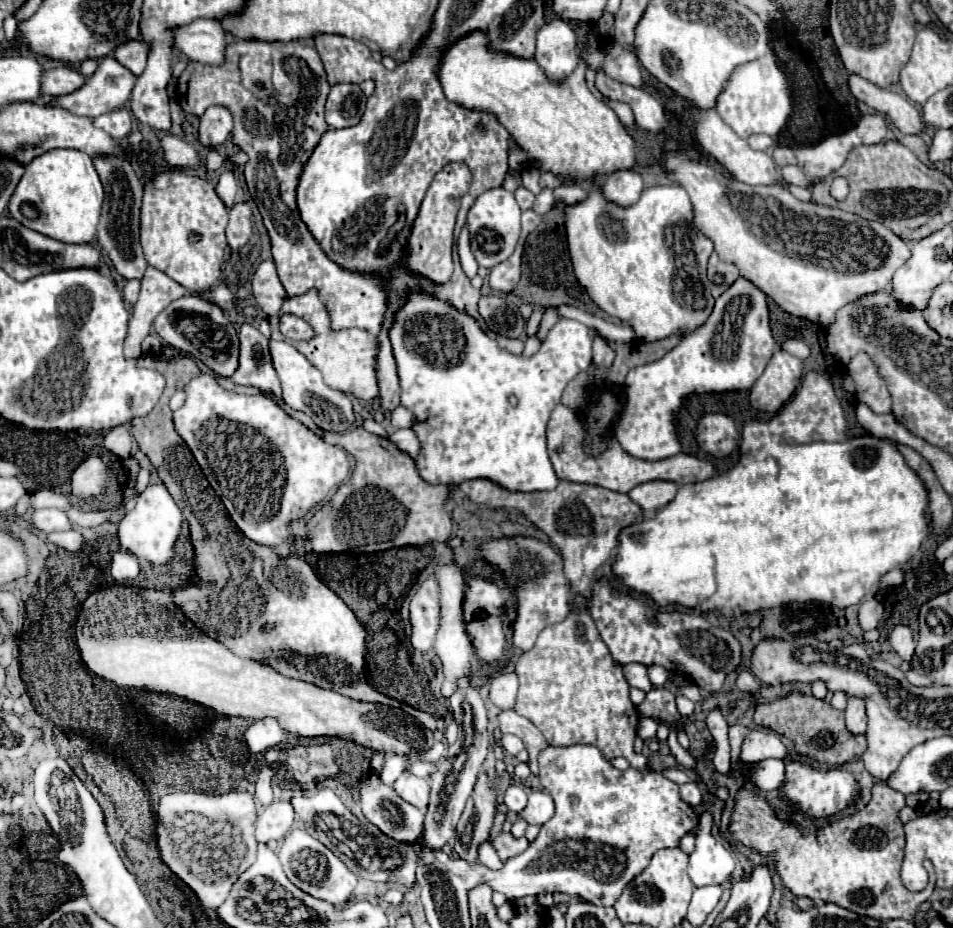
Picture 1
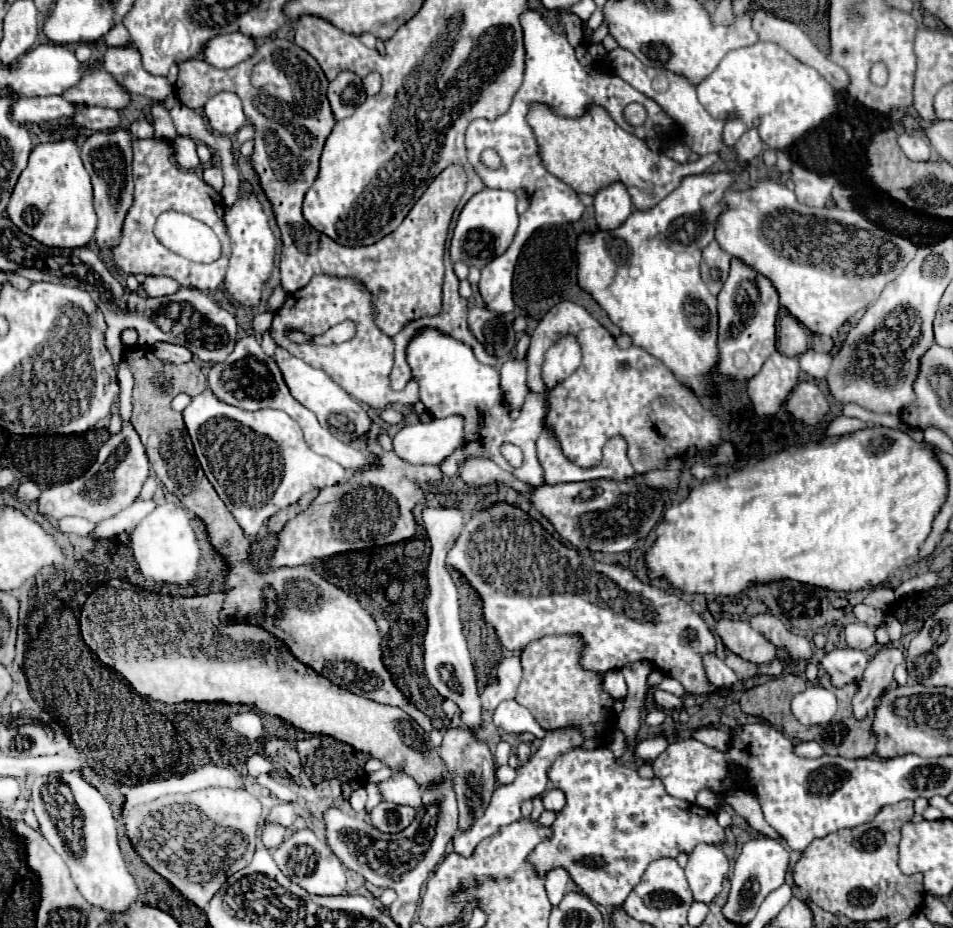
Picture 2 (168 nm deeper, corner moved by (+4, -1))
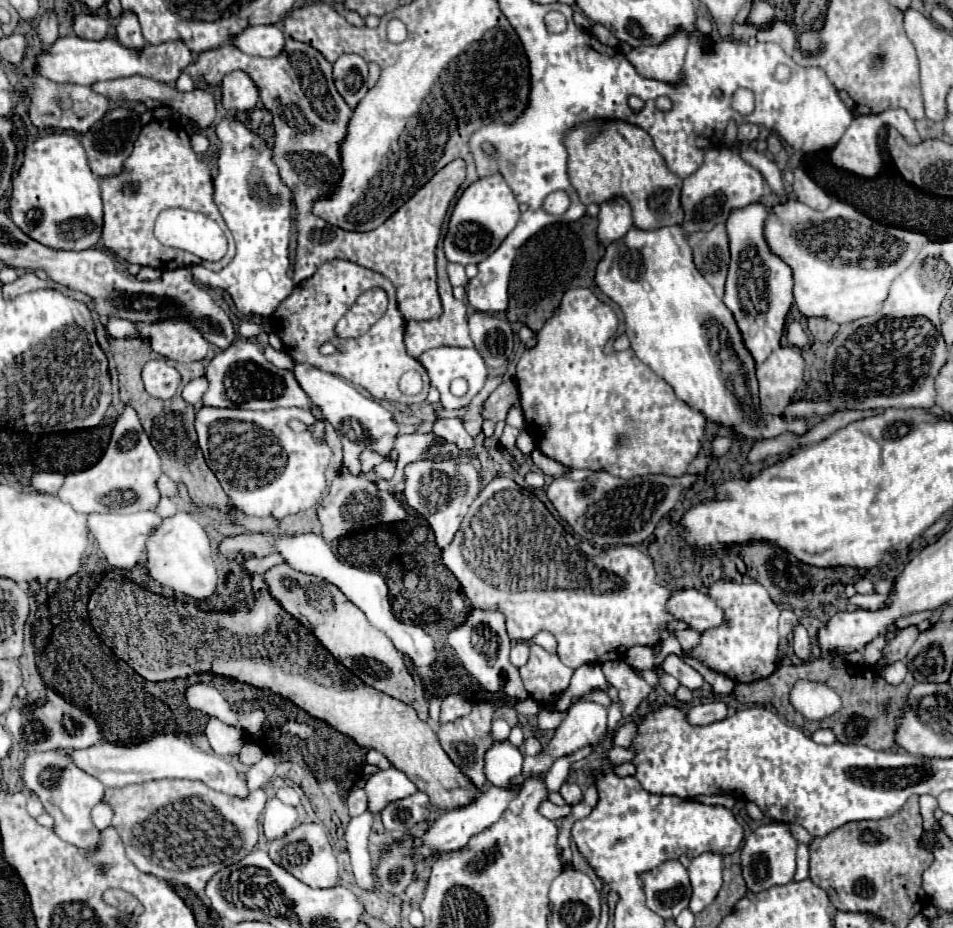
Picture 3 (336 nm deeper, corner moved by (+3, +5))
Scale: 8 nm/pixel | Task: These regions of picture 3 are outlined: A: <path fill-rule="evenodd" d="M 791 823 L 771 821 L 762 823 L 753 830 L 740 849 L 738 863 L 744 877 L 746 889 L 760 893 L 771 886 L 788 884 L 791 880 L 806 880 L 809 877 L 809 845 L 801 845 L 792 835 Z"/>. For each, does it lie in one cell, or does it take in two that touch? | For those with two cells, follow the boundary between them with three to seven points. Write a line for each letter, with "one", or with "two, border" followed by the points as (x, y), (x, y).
A: two, border (800, 844), (796, 849), (796, 867), (793, 879)

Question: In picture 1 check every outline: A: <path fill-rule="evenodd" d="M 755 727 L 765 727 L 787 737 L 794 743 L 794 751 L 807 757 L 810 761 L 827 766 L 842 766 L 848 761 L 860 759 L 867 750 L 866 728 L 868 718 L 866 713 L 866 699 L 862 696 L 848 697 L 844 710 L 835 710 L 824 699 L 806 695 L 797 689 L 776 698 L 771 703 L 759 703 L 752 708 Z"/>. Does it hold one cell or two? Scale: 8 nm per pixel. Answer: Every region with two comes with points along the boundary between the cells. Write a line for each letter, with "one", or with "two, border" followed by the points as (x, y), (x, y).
A: two, border (844, 710), (846, 728), (854, 734), (863, 734)

